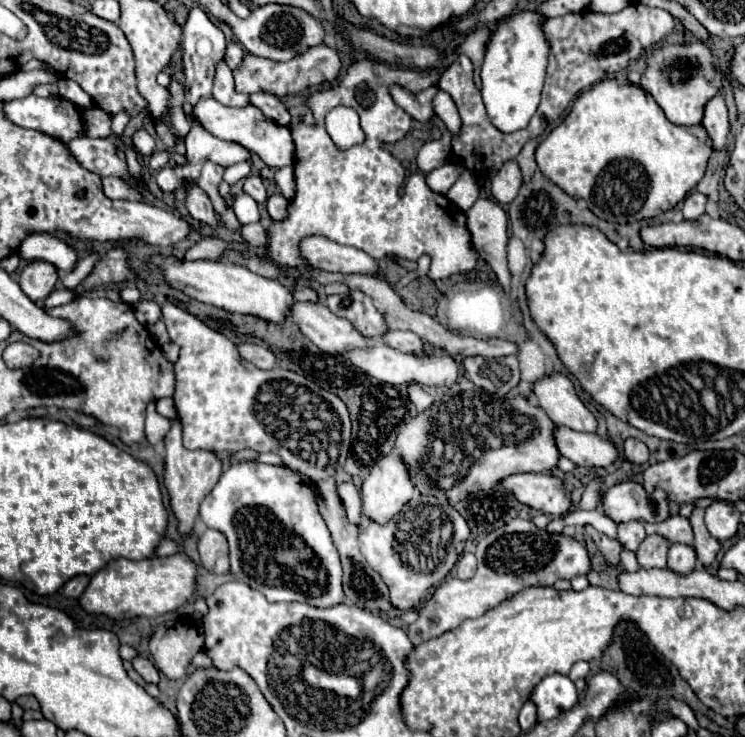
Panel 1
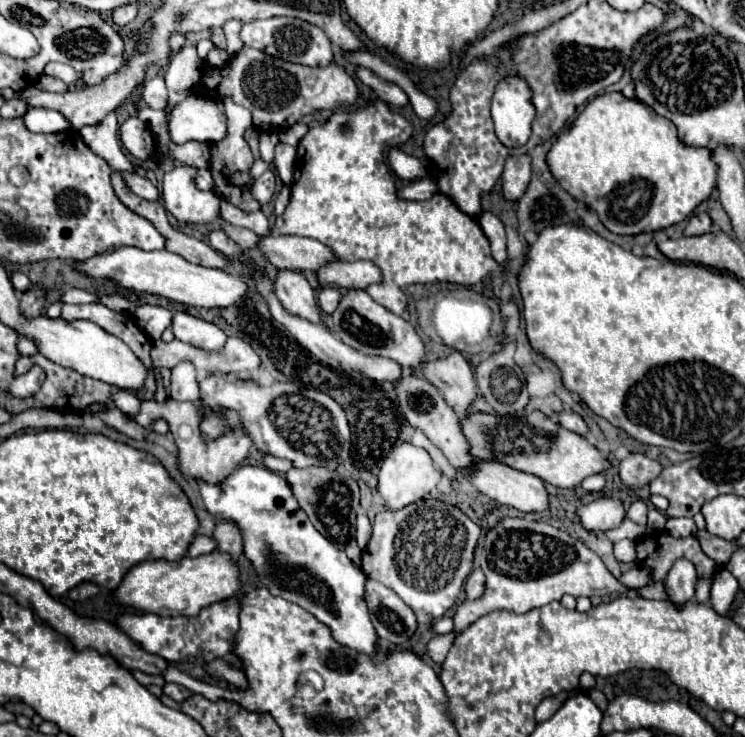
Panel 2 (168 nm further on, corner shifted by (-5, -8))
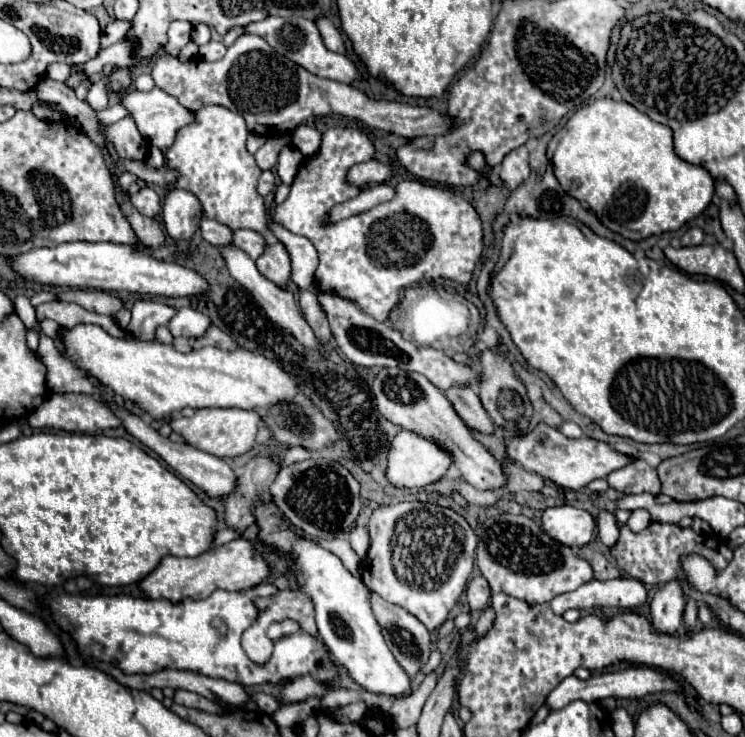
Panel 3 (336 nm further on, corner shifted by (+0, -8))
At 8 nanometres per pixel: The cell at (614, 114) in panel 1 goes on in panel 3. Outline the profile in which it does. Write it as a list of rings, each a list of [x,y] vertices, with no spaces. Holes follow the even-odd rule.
[[[603,98],[579,108],[551,138],[547,158],[551,160],[555,176],[567,194],[579,202],[587,202],[603,226],[633,242],[679,230],[691,218],[699,216],[711,204],[715,194],[715,180],[711,174],[705,168],[693,166],[675,154],[671,128],[653,122],[649,116],[623,100],[615,102]]]

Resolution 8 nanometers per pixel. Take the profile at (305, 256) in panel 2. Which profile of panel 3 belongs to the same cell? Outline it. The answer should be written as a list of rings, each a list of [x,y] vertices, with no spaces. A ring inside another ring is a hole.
[[[233,230],[233,246],[239,246],[245,254],[251,254],[251,258],[259,258],[265,250],[263,236],[253,230]]]

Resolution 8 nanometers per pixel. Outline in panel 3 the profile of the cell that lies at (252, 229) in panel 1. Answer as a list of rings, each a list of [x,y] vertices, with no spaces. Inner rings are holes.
[[[207,218],[201,220],[199,232],[201,232],[203,240],[207,240],[213,246],[229,246],[231,244],[231,236],[233,236],[231,228],[219,224],[217,220],[207,220]]]

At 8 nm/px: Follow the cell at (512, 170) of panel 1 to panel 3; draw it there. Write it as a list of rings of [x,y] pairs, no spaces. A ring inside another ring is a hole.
[[[519,146],[503,158],[499,166],[499,176],[509,190],[515,190],[521,182],[529,178],[529,154],[525,146]]]

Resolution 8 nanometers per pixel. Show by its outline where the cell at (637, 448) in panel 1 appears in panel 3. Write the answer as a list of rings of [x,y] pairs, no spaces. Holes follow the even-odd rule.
[[[633,460],[631,464],[611,472],[607,476],[607,482],[621,494],[643,494],[643,492],[649,492],[653,496],[661,494],[657,470],[651,468],[645,460]]]

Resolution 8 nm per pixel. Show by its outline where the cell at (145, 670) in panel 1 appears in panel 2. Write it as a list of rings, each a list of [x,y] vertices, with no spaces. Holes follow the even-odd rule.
[[[164,684],[162,690],[164,690],[164,694],[168,694],[176,702],[182,702],[184,698],[190,696],[190,690],[186,690],[184,686],[178,686],[178,684]]]

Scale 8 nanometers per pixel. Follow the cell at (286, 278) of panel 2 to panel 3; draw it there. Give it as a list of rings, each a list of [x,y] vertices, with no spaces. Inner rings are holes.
[[[203,106],[203,110],[197,110],[195,122],[179,130],[177,140],[165,154],[165,166],[179,170],[179,182],[175,182],[175,186],[165,186],[165,192],[175,188],[187,190],[199,198],[205,218],[223,222],[229,228],[249,228],[259,232],[265,240],[265,250],[255,260],[257,270],[273,284],[285,286],[291,276],[291,260],[285,246],[269,230],[265,202],[257,192],[261,168],[245,148],[247,136],[249,130],[245,120],[225,106]]]

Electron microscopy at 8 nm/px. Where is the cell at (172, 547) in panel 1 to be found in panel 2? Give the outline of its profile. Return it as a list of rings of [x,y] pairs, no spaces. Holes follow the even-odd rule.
[[[196,536],[196,538],[192,540],[186,556],[196,558],[196,556],[200,556],[200,554],[210,554],[214,548],[216,548],[216,542],[214,542],[212,538],[208,538],[208,536]]]

